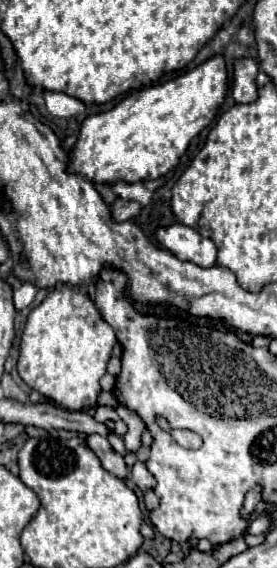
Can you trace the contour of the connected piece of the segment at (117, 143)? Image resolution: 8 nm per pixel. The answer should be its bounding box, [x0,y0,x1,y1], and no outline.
[68,54,228,184]

